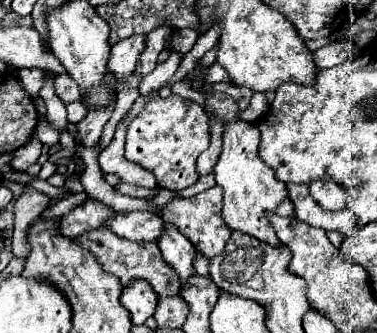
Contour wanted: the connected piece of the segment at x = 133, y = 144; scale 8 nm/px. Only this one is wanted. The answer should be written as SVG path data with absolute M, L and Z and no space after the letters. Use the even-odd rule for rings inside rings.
M144 76L144 82L140 84L140 96L146 98L148 102L126 130L126 160L136 162L150 170L156 176L160 188L170 190L188 188L198 180L196 158L210 146L208 116L200 104L184 100L176 94L168 98L150 96L152 92L150 80L152 80L150 76Z

